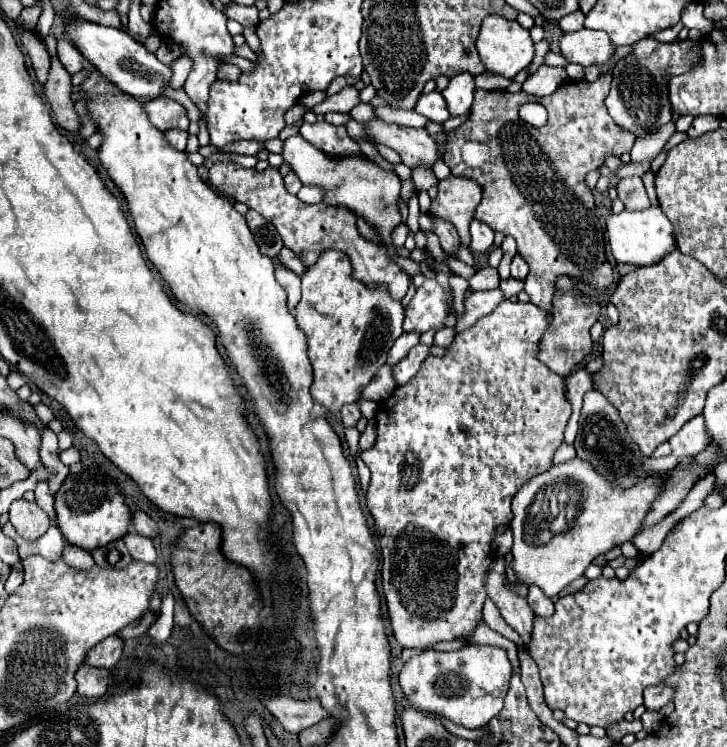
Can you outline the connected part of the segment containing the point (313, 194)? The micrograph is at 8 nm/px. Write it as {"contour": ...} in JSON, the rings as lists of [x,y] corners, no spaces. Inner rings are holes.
{"contour":[[[304,185],[300,191],[298,191],[298,199],[304,201],[304,203],[320,203],[324,199],[324,189],[318,189],[316,185]]]}

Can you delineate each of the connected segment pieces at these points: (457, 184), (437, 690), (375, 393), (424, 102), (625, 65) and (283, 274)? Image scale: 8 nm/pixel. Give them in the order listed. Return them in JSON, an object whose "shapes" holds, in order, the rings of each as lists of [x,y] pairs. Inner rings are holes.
{"shapes":[[[[448,177],[438,183],[438,197],[430,205],[430,215],[452,223],[460,235],[464,247],[470,245],[468,225],[474,219],[482,189],[476,181]]],[[[470,645],[450,653],[426,651],[412,657],[400,673],[400,687],[416,709],[440,713],[452,723],[468,729],[480,729],[500,713],[508,693],[510,675],[512,665],[504,649],[492,645]]],[[[382,365],[382,369],[378,369],[374,381],[370,381],[366,385],[366,389],[362,389],[362,399],[370,399],[370,401],[384,401],[392,389],[396,387],[396,381],[394,381],[394,373],[392,373],[392,367],[390,365]]],[[[438,91],[422,95],[414,109],[416,109],[416,113],[420,113],[420,115],[428,117],[430,121],[436,121],[436,123],[444,123],[452,117],[448,107],[446,107],[446,101],[444,101],[442,93],[438,93]]],[[[652,37],[640,39],[634,43],[634,51],[620,59],[612,69],[612,89],[606,97],[606,107],[610,117],[618,127],[632,131],[636,137],[644,137],[646,133],[658,131],[664,123],[672,121],[672,109],[668,101],[668,79],[680,73],[688,73],[694,65],[698,65],[702,55],[700,42],[672,41],[660,43]]],[[[278,265],[278,267],[276,267],[276,279],[278,279],[278,283],[280,283],[280,285],[286,289],[286,293],[288,293],[288,309],[294,311],[294,307],[296,307],[298,301],[300,301],[300,277],[294,275],[292,271],[288,271],[286,267]]]]}

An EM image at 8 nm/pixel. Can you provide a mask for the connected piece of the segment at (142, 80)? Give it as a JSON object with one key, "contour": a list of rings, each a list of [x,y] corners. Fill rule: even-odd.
{"contour":[[[76,21],[66,29],[68,41],[112,83],[116,83],[122,91],[134,97],[160,99],[164,89],[170,89],[170,67],[160,63],[154,53],[150,53],[142,43],[124,33],[122,29],[104,27],[90,21]]]}

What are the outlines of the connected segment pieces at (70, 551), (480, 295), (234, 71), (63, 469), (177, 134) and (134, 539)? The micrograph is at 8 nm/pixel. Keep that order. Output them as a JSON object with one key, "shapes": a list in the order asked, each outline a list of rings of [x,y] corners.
{"shapes":[[[[64,545],[62,549],[62,559],[72,565],[72,567],[78,567],[78,569],[90,569],[95,565],[95,561],[90,553],[86,549],[78,549],[74,545]]],[[[500,289],[474,291],[472,295],[468,295],[464,299],[464,313],[456,321],[456,333],[462,333],[462,331],[470,329],[470,325],[474,325],[480,317],[492,313],[496,309],[496,305],[500,305],[502,301],[504,301],[504,297],[502,297]]],[[[220,65],[218,67],[218,79],[228,79],[228,81],[236,81],[240,77],[240,69],[236,65]]],[[[46,429],[42,433],[40,457],[42,457],[42,463],[46,465],[46,469],[50,469],[54,473],[48,477],[48,485],[50,485],[50,493],[56,495],[62,481],[68,477],[68,467],[58,459],[58,439],[50,429]]],[[[170,129],[170,131],[164,131],[168,143],[178,149],[178,151],[184,151],[186,149],[186,141],[188,141],[188,133],[186,131],[180,131],[180,129]]],[[[126,533],[124,543],[128,547],[128,553],[144,563],[154,563],[156,561],[156,549],[148,537],[142,537],[138,533]]]]}

